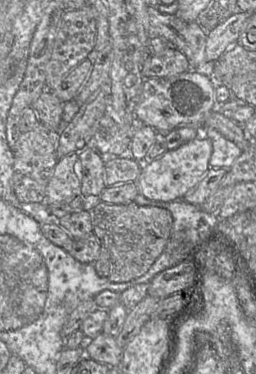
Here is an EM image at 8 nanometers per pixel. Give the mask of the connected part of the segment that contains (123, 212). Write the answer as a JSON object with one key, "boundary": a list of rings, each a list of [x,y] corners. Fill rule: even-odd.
{"boundary":[[[100,201],[91,210],[93,234],[100,241],[100,252],[93,263],[98,275],[113,283],[123,283],[145,274],[164,251],[173,231],[171,213],[161,207],[138,205],[135,201],[126,204],[110,204]]]}

